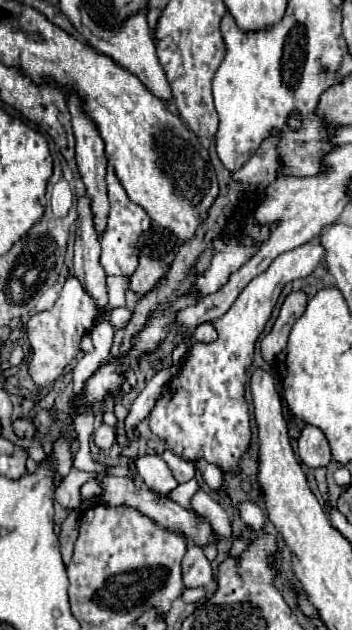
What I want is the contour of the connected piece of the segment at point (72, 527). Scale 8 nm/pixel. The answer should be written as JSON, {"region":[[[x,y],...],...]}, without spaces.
{"region":[[[71,511],[69,517],[63,521],[61,533],[59,533],[61,555],[63,555],[63,563],[65,563],[65,565],[71,561],[71,553],[73,553],[77,535],[79,535],[79,513],[77,513],[77,511]]]}

